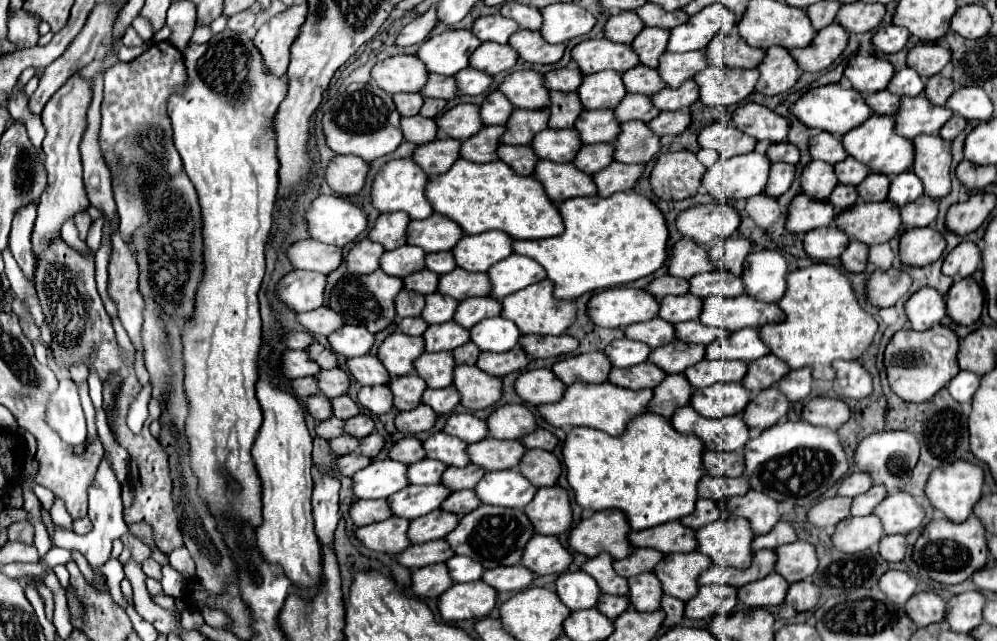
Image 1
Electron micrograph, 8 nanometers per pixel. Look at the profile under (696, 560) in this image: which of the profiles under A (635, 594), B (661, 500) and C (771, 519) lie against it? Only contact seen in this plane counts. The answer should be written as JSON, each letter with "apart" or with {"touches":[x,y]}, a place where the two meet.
{"A":{"touches":[660,582]},"B":"apart","C":"apart"}

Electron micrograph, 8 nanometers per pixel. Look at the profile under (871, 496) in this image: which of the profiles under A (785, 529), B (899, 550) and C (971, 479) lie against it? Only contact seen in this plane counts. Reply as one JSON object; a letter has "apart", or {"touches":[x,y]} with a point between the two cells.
{"A":"apart","B":"apart","C":"apart"}

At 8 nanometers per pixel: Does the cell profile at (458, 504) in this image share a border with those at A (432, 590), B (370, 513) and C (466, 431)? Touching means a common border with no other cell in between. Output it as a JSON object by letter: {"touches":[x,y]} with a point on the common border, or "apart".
{"A":"apart","B":"apart","C":"apart"}

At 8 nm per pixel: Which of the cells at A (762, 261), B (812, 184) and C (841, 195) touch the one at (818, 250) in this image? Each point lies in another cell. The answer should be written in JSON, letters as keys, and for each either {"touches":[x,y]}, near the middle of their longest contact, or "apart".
{"A":"apart","B":"apart","C":"apart"}

